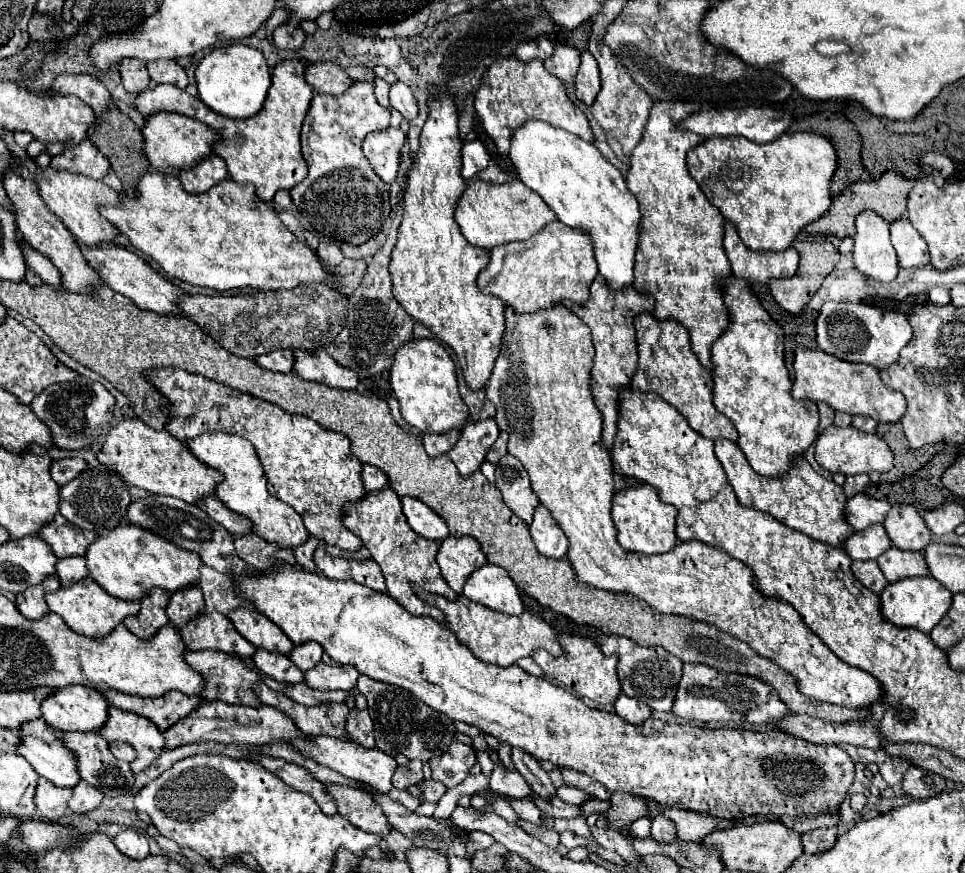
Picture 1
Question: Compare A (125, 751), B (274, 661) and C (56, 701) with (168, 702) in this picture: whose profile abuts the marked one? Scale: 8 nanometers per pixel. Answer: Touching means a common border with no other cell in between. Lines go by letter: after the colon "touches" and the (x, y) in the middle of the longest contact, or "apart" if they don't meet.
A: apart
B: apart
C: touches (105, 698)

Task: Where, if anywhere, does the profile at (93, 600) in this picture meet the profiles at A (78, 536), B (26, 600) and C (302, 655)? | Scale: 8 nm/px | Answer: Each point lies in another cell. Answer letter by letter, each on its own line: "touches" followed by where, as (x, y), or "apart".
A: apart
B: touches (48, 593)
C: apart

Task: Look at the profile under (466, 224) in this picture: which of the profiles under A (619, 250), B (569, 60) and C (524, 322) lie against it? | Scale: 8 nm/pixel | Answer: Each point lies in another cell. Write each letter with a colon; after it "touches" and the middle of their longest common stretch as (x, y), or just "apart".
A: touches (538, 195)
B: apart
C: apart

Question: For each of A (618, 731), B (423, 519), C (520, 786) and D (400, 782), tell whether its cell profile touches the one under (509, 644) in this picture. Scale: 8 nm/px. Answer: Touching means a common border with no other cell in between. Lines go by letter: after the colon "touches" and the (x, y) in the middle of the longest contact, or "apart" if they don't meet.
A: touches (472, 651)
B: apart
C: apart
D: apart

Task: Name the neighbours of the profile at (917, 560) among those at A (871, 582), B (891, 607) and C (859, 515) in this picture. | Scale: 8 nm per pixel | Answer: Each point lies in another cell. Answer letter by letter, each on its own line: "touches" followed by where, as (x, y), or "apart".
A: touches (881, 571)
B: touches (907, 577)
C: apart

